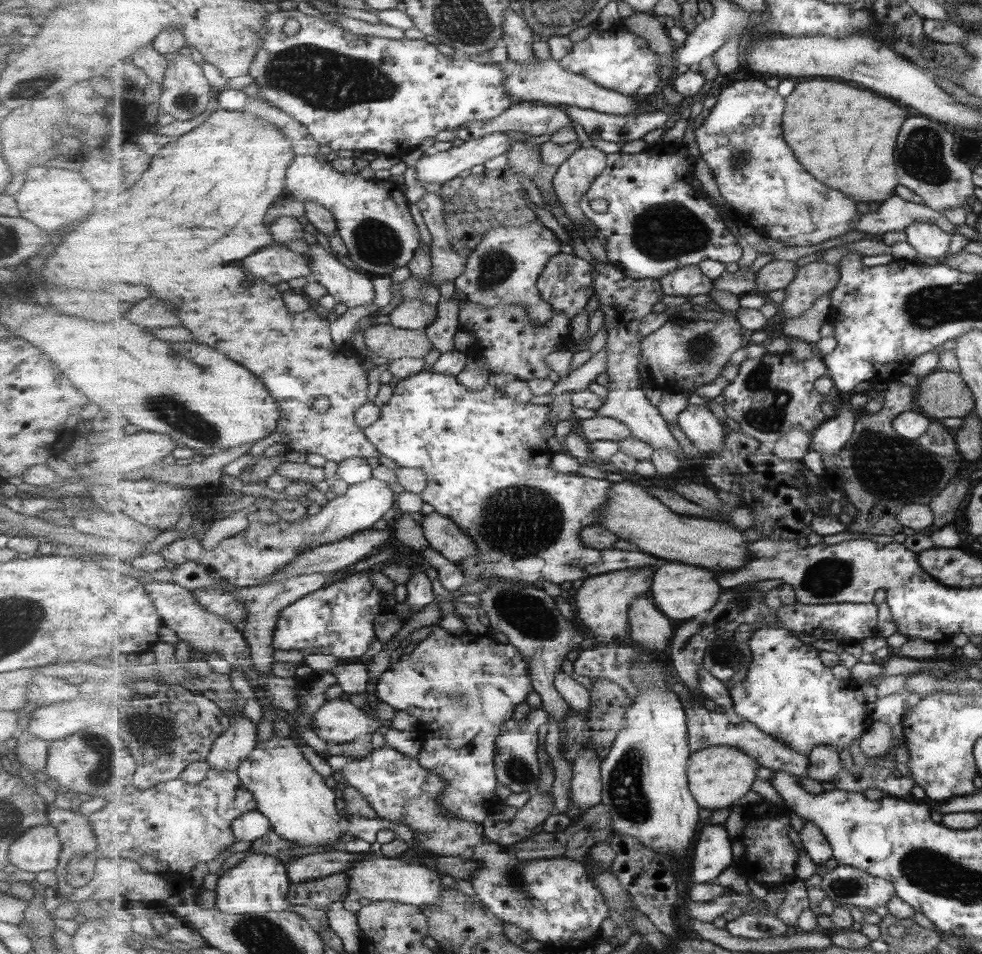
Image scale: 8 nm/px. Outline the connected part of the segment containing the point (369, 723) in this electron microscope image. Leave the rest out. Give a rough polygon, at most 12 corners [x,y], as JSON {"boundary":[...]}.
{"boundary":[[328,700],[313,730],[329,744],[353,742],[386,722],[348,700]]}

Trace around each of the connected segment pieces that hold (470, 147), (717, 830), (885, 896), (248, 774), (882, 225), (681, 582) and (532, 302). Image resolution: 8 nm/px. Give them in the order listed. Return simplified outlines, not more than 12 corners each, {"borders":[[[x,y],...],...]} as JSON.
{"borders":[[[489,133],[421,156],[420,183],[443,185],[505,155],[512,139]],[[706,823],[691,884],[715,882],[736,864],[725,824]],[[841,864],[819,886],[833,904],[886,906],[891,881]],[[293,734],[237,771],[279,836],[326,848],[348,830]],[[896,195],[863,213],[856,230],[873,236],[916,222],[951,234],[955,224],[925,203]],[[669,561],[649,593],[671,619],[691,621],[717,605],[715,573]],[[539,219],[494,226],[454,284],[485,308],[512,302],[530,322],[554,308],[537,283],[559,253]]]}

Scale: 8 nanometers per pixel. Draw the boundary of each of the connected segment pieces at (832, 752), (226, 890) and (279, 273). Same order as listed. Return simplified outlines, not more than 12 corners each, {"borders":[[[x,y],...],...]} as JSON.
{"borders":[[[834,746],[814,747],[808,778],[831,782],[842,771]],[[248,853],[219,877],[227,914],[289,911],[279,857]],[[275,243],[244,258],[269,284],[311,279],[307,254]]]}

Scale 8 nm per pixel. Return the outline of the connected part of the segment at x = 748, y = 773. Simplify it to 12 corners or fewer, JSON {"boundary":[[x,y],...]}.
{"boundary":[[734,746],[692,752],[691,792],[701,809],[729,809],[759,764]]}

